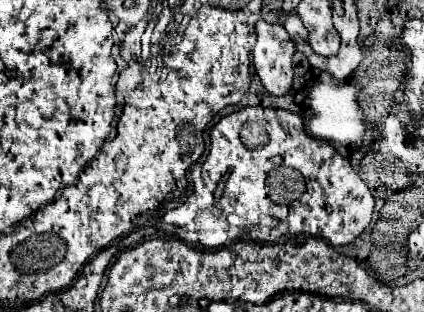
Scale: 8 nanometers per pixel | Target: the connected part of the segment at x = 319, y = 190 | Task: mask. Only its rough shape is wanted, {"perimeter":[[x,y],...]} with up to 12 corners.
{"perimeter":[[246,106],[210,130],[162,220],[222,248],[344,246],[374,198],[304,118]]}

